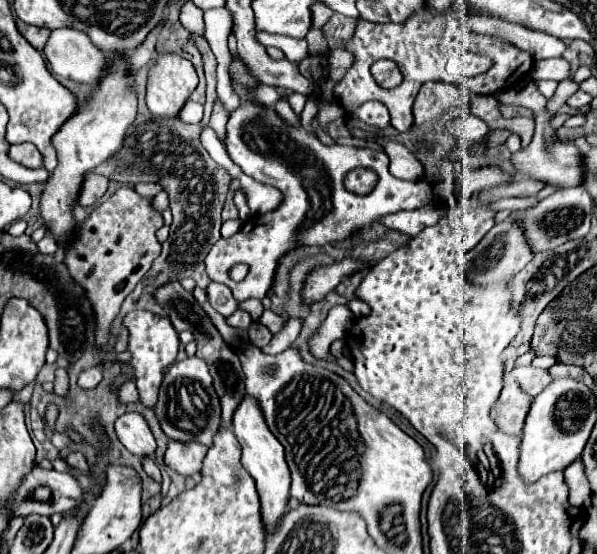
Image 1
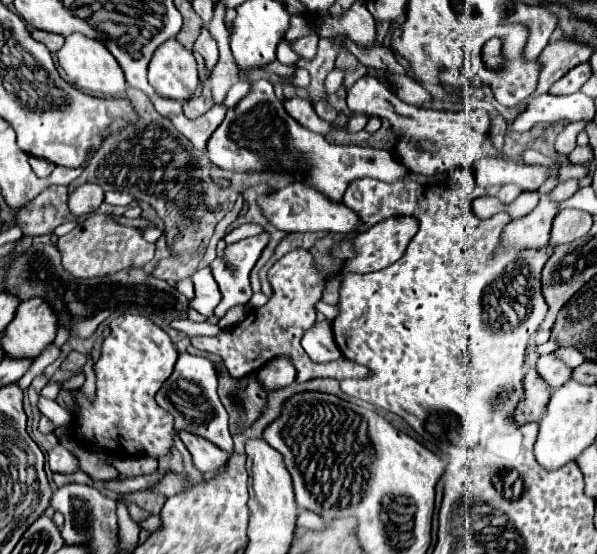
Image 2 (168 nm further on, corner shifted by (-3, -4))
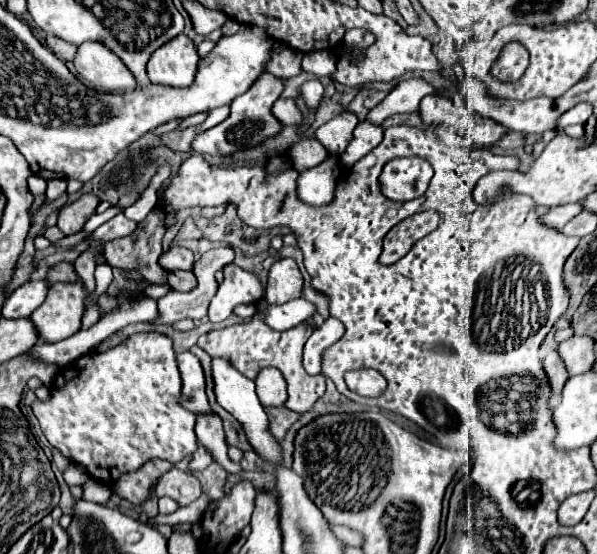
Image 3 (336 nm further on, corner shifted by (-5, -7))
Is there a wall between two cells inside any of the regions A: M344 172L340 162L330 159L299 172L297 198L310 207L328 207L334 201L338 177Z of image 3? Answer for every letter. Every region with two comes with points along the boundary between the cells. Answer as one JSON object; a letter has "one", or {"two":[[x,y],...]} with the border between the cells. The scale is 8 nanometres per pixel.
{"A":"one"}

